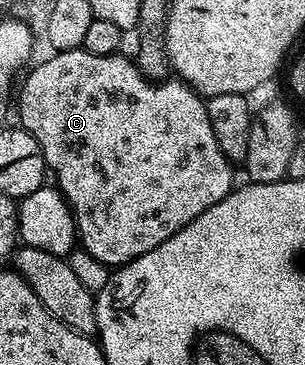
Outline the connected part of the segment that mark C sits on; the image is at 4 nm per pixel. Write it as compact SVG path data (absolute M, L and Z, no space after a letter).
M81 47L53 52L50 56L52 57L46 58L41 65L33 64L27 70L29 73L28 78L24 81L24 86L21 89L19 86L20 121L18 121L18 125L30 135L34 135L44 156L47 172L51 176L52 173L56 176L55 184L64 194L65 201L68 202L72 214L76 217L79 244L94 259L98 259L99 263L109 267L119 267L138 259L138 255L146 255L146 251L154 251L154 247L158 247L158 243L166 243L166 239L170 239L170 235L182 231L182 227L186 227L191 221L198 219L198 215L202 215L202 211L214 207L214 203L226 199L226 195L232 192L234 188L233 162L229 161L227 155L222 151L222 147L218 147L218 139L214 139L214 127L210 127L210 115L205 98L189 87L187 83L179 79L150 81L140 72L131 56L124 57L125 55L120 53L90 55L90 51Z

